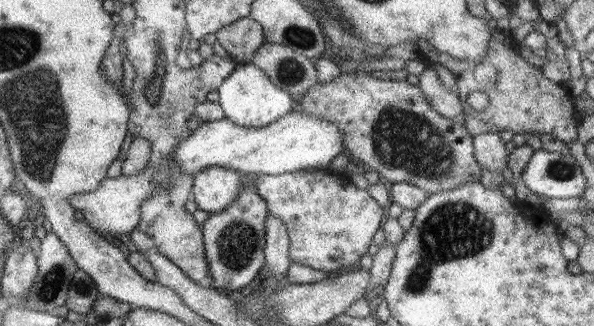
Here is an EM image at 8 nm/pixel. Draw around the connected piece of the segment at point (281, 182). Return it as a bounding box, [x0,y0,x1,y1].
[254,169,386,272]

